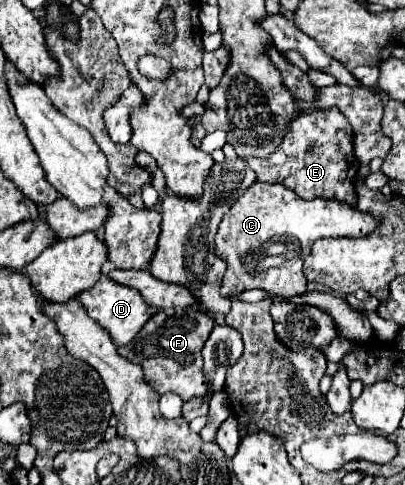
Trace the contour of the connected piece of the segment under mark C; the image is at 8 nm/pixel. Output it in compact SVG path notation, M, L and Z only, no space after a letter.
M255 182L227 212L215 236L215 256L227 262L221 294L241 294L249 288L273 290L279 296L307 292L307 278L301 272L303 260L317 238L365 236L375 230L373 216L359 212L355 206L335 200L299 200L295 192L281 184Z

